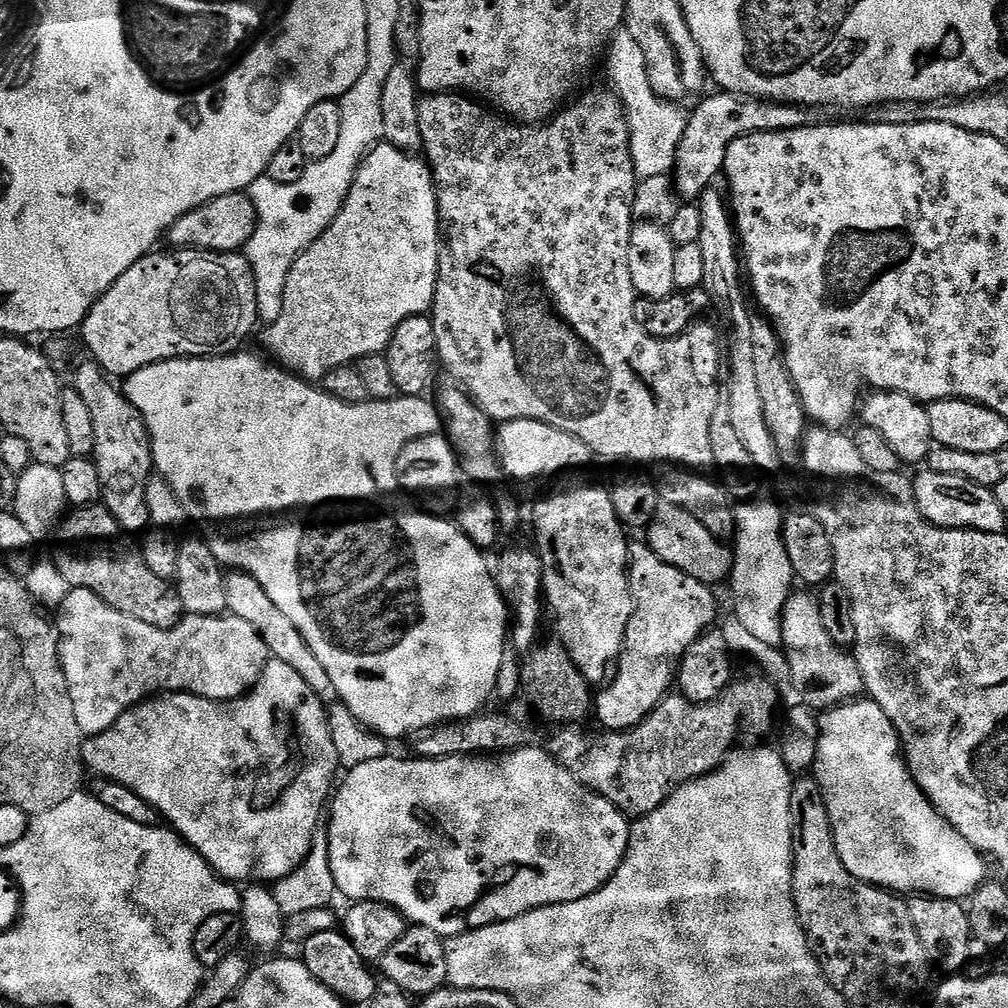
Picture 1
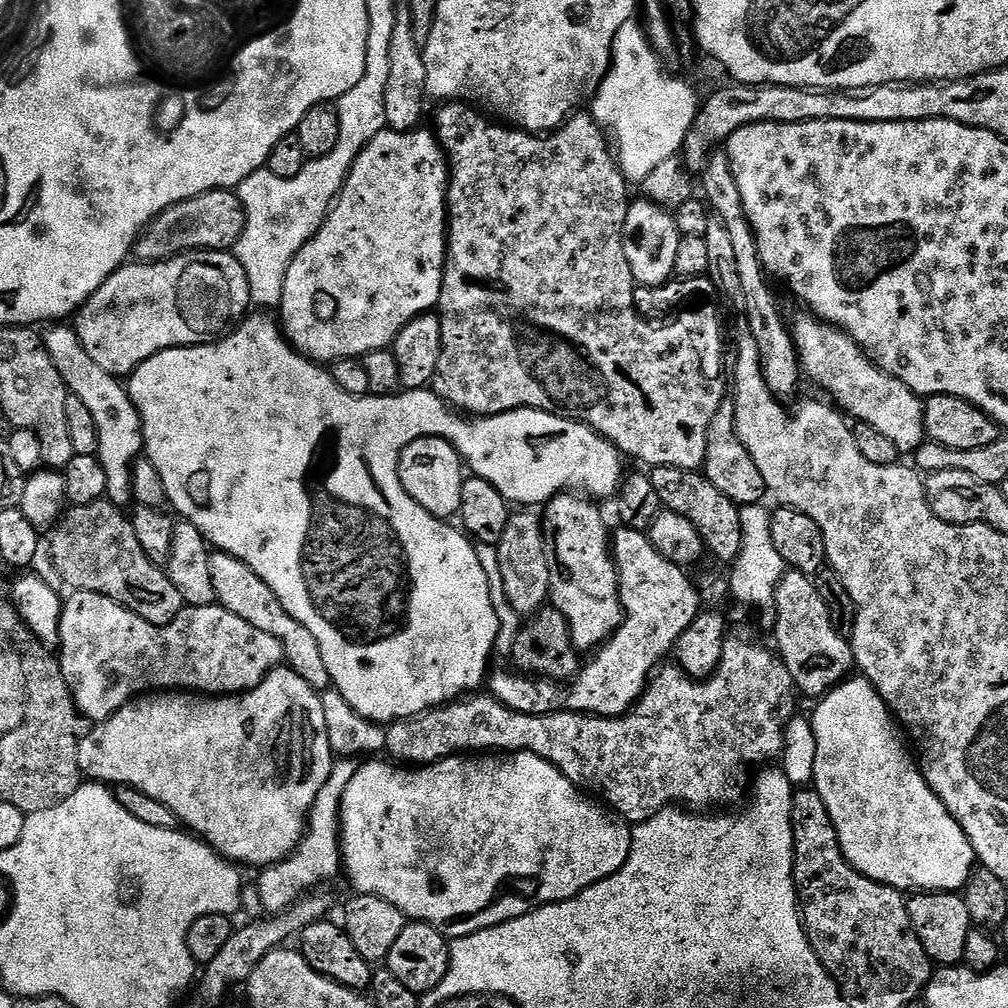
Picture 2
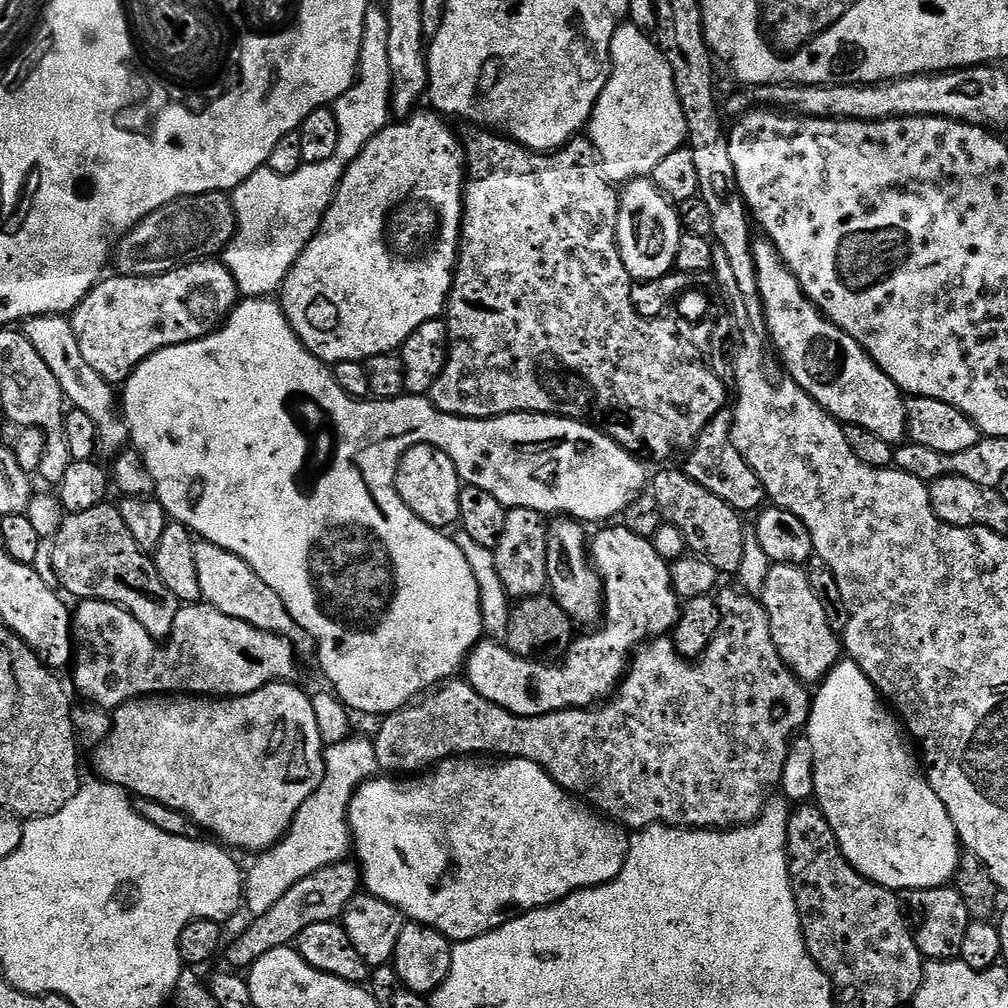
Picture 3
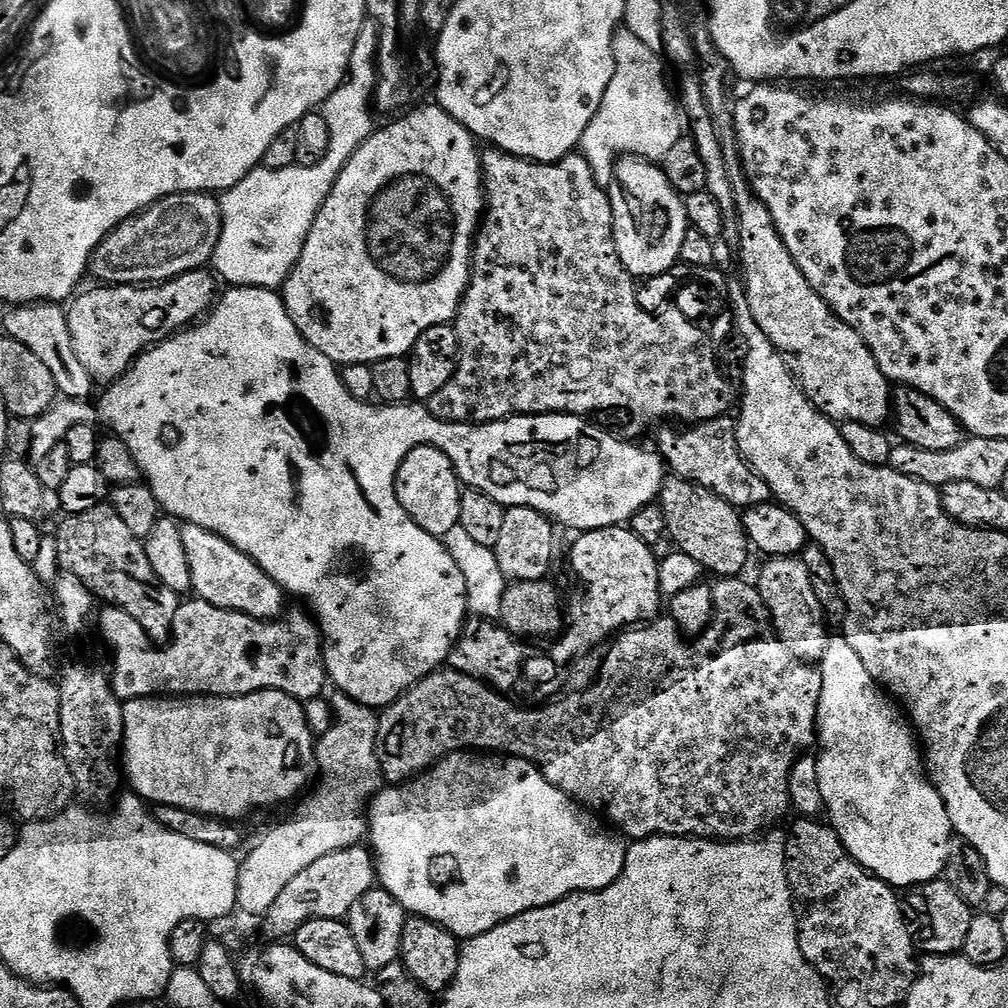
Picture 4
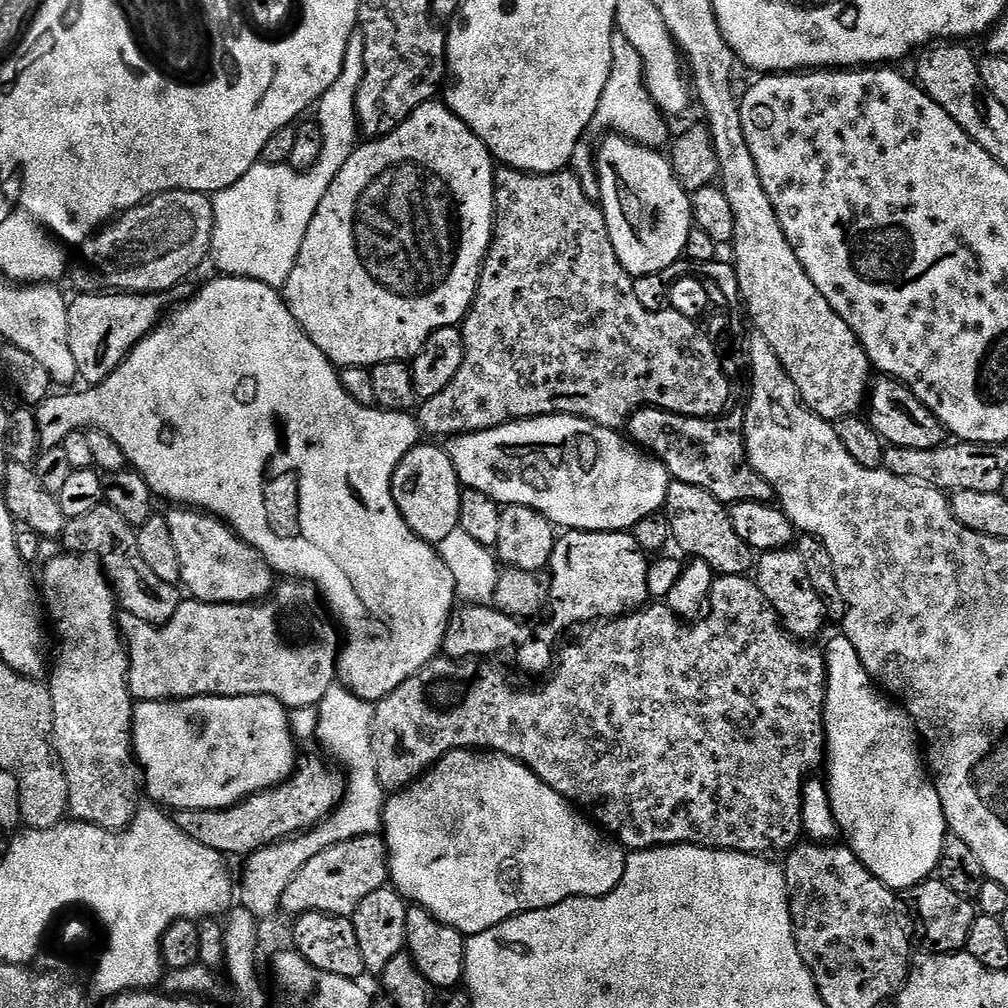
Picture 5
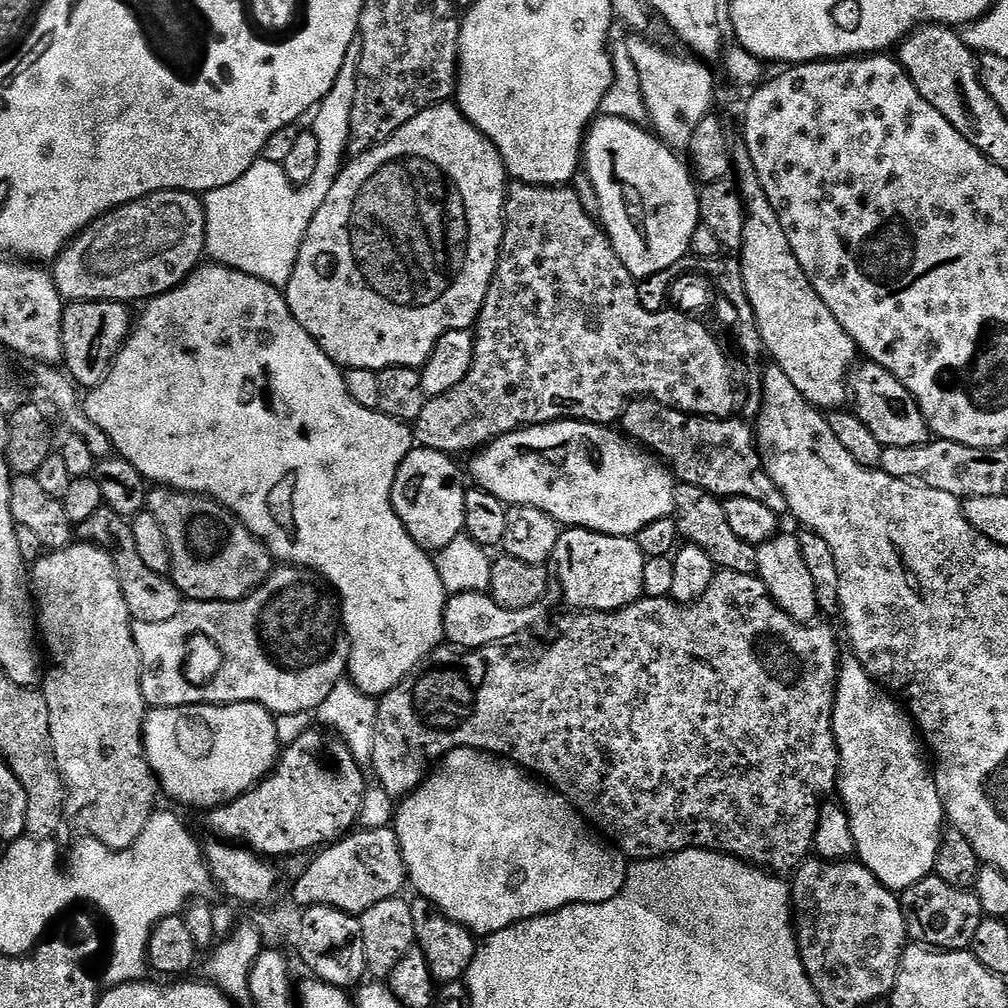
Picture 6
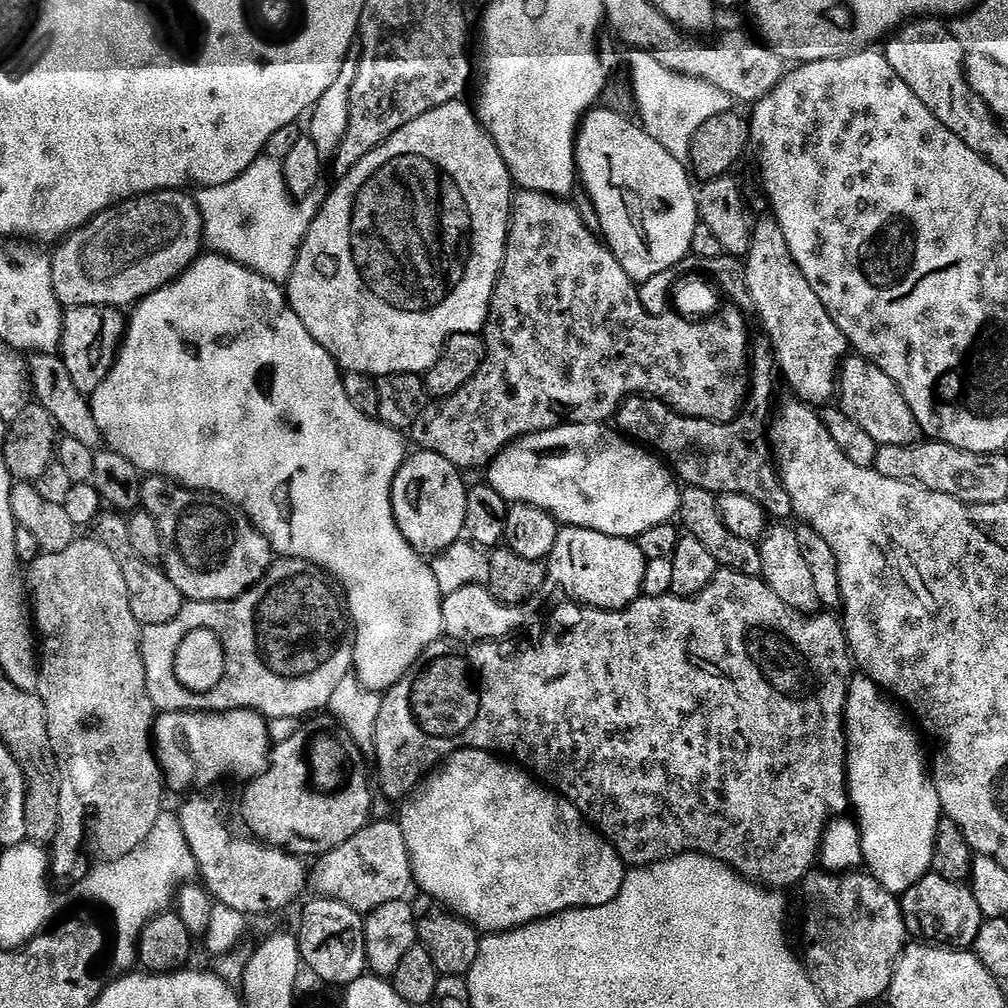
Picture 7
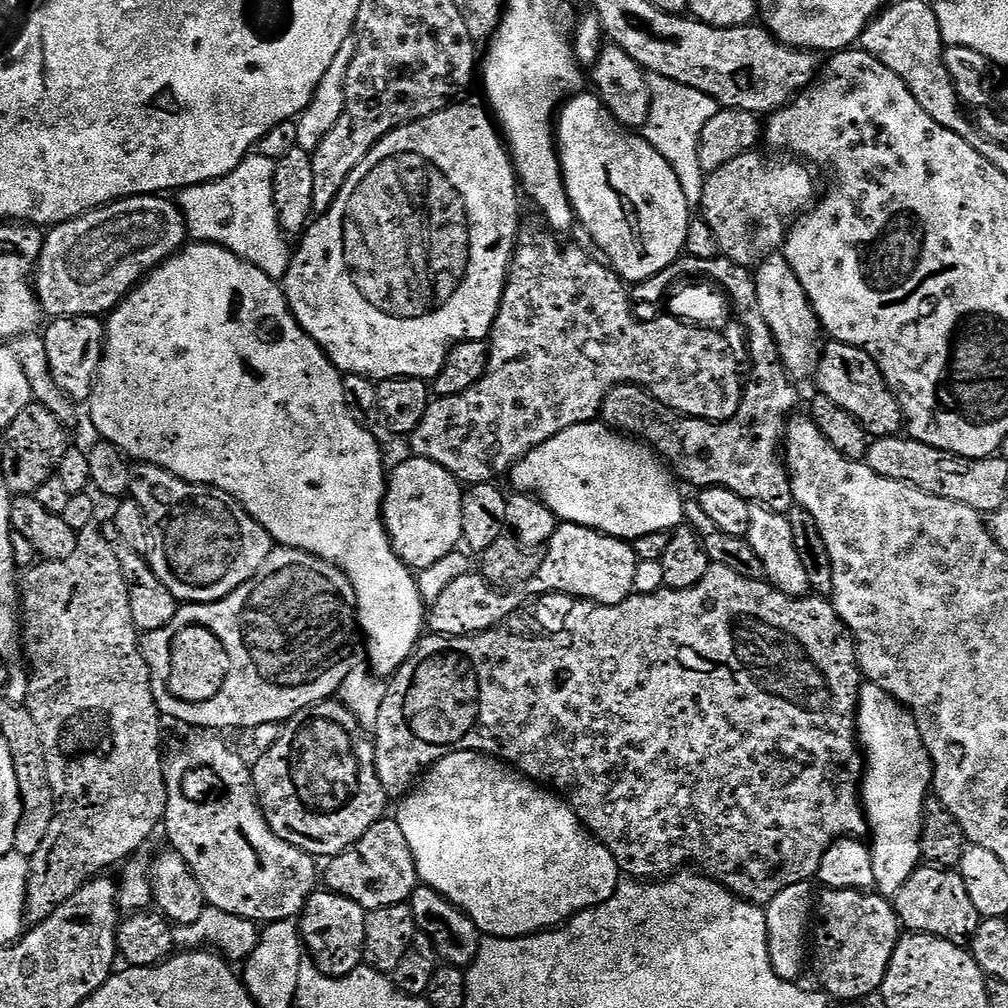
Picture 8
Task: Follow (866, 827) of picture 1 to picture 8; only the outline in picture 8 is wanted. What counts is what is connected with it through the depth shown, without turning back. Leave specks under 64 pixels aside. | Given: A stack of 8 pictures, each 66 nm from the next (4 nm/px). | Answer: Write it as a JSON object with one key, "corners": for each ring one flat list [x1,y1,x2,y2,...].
{"corners":[[864,682,860,685,856,735,862,749,862,803,868,818,875,891,895,898,906,878,922,864,920,839,925,801,932,782,932,759,912,713,877,684]]}

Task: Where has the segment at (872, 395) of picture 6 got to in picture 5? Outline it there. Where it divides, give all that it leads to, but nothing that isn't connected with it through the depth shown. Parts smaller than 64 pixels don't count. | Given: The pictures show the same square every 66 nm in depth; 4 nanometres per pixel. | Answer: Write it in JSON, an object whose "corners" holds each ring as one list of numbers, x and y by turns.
{"corners":[[880,378,870,388,866,400,866,419,880,437,894,448,930,450,938,448,946,440,946,429,935,412,908,385,898,379]]}

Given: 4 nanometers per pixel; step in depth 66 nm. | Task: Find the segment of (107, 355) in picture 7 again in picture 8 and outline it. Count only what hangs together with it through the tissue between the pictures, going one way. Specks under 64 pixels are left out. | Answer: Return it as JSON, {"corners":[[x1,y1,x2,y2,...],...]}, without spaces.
{"corners":[[65,316,51,321,48,329,45,327,42,347,48,359,48,371,58,381,64,395,73,402,87,401,92,394,92,386,96,382,96,373,100,370,100,360,104,357,104,337,106,324,99,316]]}

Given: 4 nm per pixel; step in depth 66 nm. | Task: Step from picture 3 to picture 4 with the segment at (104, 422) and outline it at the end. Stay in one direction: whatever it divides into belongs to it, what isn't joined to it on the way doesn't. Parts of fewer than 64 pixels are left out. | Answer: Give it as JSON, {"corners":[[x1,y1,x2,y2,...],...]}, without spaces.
{"corners":[[56,302,22,304,7,309,4,316,4,332,10,339,22,342,50,370,54,376,57,393,70,400,88,400,94,381,92,375,82,366,70,338,67,311]]}

